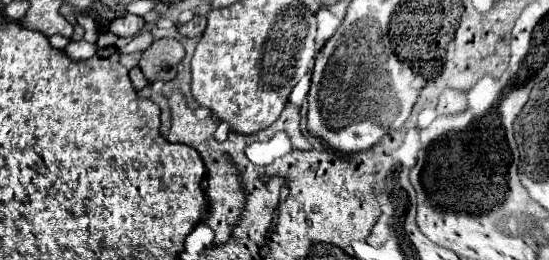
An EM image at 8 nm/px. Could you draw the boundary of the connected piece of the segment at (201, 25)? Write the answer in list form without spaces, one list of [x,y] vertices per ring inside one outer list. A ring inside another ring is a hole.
[[[195,16],[193,20],[185,22],[185,24],[179,24],[179,34],[181,36],[187,36],[187,38],[195,38],[195,36],[201,36],[203,30],[207,26],[207,18],[205,16]]]

